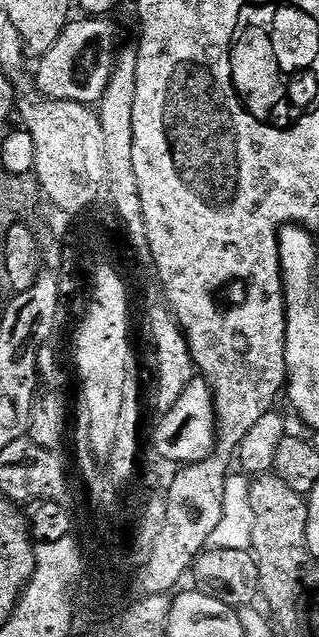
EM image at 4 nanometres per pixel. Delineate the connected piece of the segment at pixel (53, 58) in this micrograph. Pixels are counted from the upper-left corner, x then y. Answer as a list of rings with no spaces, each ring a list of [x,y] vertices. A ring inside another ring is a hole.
[[[81,17],[67,22],[56,45],[37,60],[39,96],[73,103],[97,104],[116,66],[114,27],[106,17]]]

